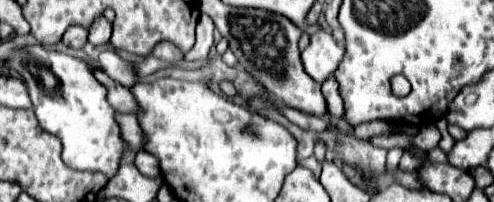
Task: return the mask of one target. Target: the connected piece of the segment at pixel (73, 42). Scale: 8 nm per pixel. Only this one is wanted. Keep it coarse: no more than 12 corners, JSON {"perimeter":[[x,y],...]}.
{"perimeter":[[70,26],[62,36],[66,46],[84,48],[88,30]]}

